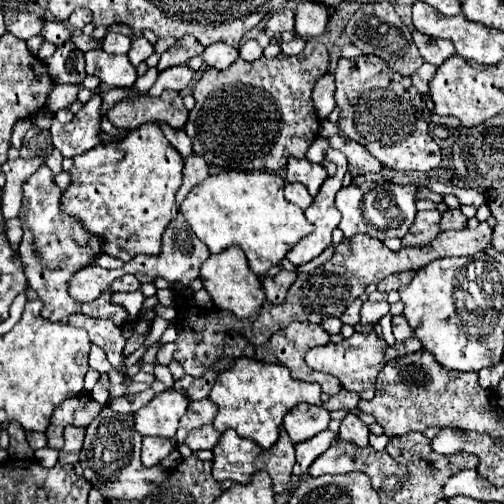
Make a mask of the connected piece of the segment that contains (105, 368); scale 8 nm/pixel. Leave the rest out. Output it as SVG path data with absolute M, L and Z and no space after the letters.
M92 346L88 362L90 362L90 368L96 370L96 372L110 372L112 370L112 364L108 364L108 360L104 356L104 350L100 346Z

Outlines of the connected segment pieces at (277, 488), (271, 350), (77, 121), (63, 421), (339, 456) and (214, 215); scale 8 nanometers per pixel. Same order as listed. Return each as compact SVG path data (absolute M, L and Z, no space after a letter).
M280 428L280 438L278 442L264 450L260 446L256 446L252 440L248 438L242 438L238 436L234 430L228 430L222 434L222 438L218 440L216 448L214 448L214 466L212 466L212 476L214 480L232 480L232 482L238 482L238 484L248 484L252 480L252 474L258 472L258 470L266 470L272 478L272 484L274 484L274 492L276 494L282 494L286 492L286 486L292 478L292 466L294 466L294 444L290 442L288 434L284 432L284 428Z
M292 322L286 330L284 330L284 336L280 332L272 334L272 338L267 343L261 346L246 347L245 355L254 360L261 361L269 364L282 364L286 368L290 368L292 372L292 378L298 378L298 380L306 380L306 382L318 382L322 386L322 392L324 394L330 394L334 396L336 392L340 392L340 382L330 376L330 374L320 374L312 368L308 368L308 364L304 362L304 356L310 348L314 346L320 346L320 344L326 344L330 342L330 334L322 328L322 326L312 326L312 324L304 324L304 322Z
M94 94L84 104L84 108L74 116L72 122L60 124L58 120L54 120L50 128L50 136L54 148L58 148L62 156L74 158L100 144L100 132L102 132L100 106L102 106L100 96Z
M80 394L76 398L64 400L52 414L50 426L46 430L48 436L48 448L56 448L60 450L64 446L64 426L72 424L72 426L88 426L104 408L104 404L96 402L90 394Z
M336 440L332 448L328 448L314 464L310 466L310 476L324 476L324 474L346 474L350 470L360 470L370 476L372 488L378 490L386 478L398 470L398 480L404 482L408 478L408 468L404 464L396 464L388 452L374 452L372 446L368 448L358 448L350 442Z
M222 172L216 176L208 176L198 186L194 186L184 198L180 212L184 214L192 232L208 246L210 254L220 254L228 246L240 246L248 258L248 264L254 274L266 274L272 266L280 264L286 254L296 246L304 236L312 234L312 224L306 220L304 212L288 202L282 194L284 180L272 172Z

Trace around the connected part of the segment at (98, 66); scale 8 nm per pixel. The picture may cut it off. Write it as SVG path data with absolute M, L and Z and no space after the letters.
M90 50L84 54L86 72L100 76L102 82L110 88L126 88L136 82L136 70L130 64L126 54L108 54L104 50Z

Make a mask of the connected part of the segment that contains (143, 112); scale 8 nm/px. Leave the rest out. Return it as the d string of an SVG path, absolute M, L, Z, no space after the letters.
M168 90L158 98L148 94L140 94L138 98L126 98L110 108L106 116L120 130L134 130L144 122L164 122L172 128L184 128L188 120L188 110L180 94Z

